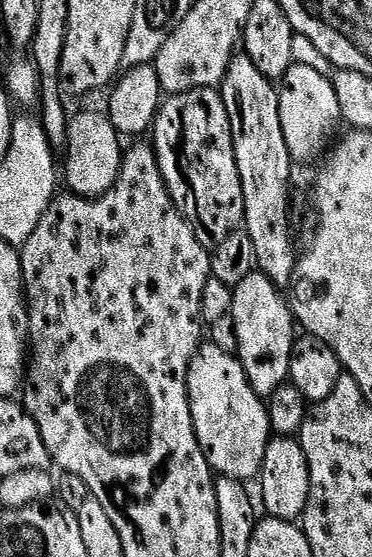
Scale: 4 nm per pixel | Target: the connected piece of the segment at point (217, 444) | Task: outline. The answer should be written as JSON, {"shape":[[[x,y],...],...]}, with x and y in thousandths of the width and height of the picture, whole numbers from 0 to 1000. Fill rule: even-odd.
{"shape":[[[573,614],[546,616],[516,643],[511,661],[516,671],[500,673],[511,741],[527,772],[527,786],[538,794],[567,840],[589,856],[610,855],[626,862],[672,865],[680,855],[685,860],[702,849],[710,815],[731,788],[726,752],[715,741],[718,720],[694,711],[688,700],[677,700],[677,693],[667,686],[667,671],[637,637],[591,628],[591,621],[581,621]]]}

